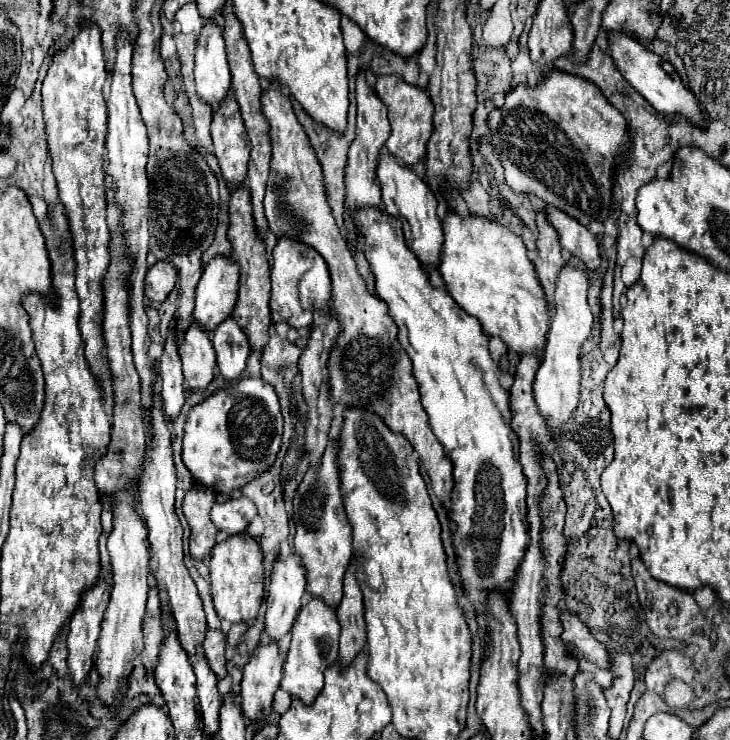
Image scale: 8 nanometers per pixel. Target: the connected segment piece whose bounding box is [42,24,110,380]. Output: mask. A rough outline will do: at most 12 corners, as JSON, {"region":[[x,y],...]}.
{"region":[[84,24],[42,82],[52,170],[76,246],[86,360],[102,380],[110,264],[106,62]]}

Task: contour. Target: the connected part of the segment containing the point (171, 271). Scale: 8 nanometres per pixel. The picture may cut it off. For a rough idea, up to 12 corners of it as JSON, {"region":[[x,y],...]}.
{"region":[[156,262],[146,274],[146,298],[162,304],[174,290],[178,270]]}

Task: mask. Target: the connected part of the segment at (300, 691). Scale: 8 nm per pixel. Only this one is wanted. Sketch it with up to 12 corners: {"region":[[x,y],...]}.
{"region":[[306,602],[280,686],[304,704],[338,658],[336,608]]}

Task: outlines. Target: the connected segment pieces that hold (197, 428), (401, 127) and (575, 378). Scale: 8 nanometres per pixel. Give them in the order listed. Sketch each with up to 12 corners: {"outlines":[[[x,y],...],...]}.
{"outlines":[[[242,378],[190,410],[182,460],[232,492],[282,444],[274,388]],[[396,74],[374,90],[388,106],[386,148],[406,166],[426,158],[432,100]],[[566,264],[534,398],[556,434],[580,396],[588,276]]]}

